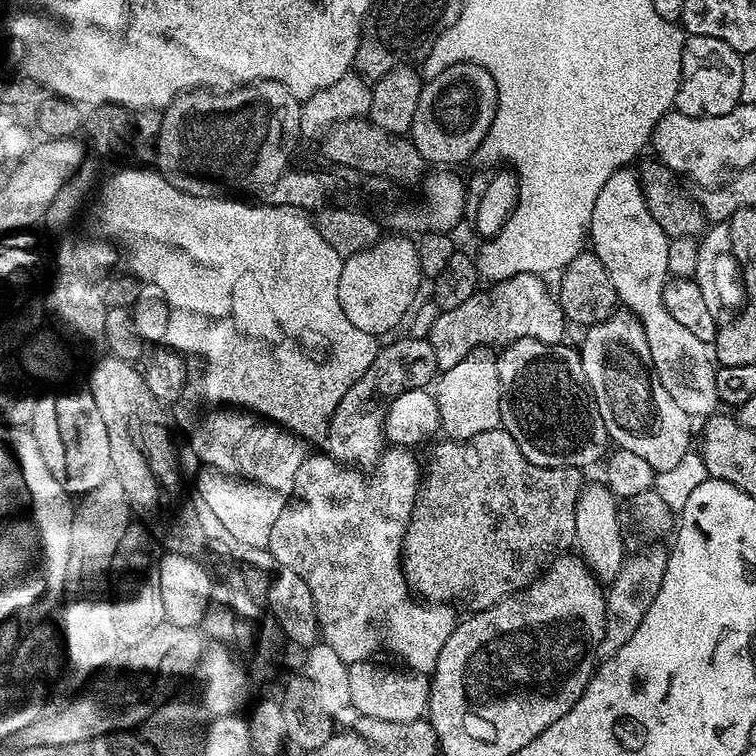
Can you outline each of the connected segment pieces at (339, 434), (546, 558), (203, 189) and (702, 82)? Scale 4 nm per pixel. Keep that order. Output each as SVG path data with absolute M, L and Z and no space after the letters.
M427 339L385 343L370 370L346 392L338 410L332 415L326 441L327 451L345 466L370 466L379 461L386 448L384 419L392 400L411 388L431 385L437 372L436 355Z
M503 426L486 430L486 434L474 434L474 438L469 440L445 439L443 443L432 452L432 461L428 464L428 477L425 480L423 477L422 487L414 504L412 519L408 523L408 533L404 541L402 567L409 587L417 597L425 598L430 602L453 602L452 600L460 600L463 596L472 596L473 602L477 604L475 607L483 610L497 604L499 600L523 592L533 580L537 579L538 573L553 557L563 553L567 549L564 547L575 541L576 507L580 493L586 487L585 473L579 468L543 468L530 462L526 454L522 454L518 442Z
M257 80L254 84L246 84L244 87L236 88L227 94L213 94L208 90L185 92L177 96L174 103L168 105L163 113L160 121L160 136L156 140L155 167L160 175L165 176L173 186L191 196L220 194L225 191L223 188L241 188L244 192L252 192L255 188L263 190L269 184L273 184L282 173L289 171L288 159L291 158L296 143L301 143L302 140L300 135L300 106L301 101L297 100L294 94L290 94L290 90L286 86L282 86L282 82L274 82L273 80Z
M687 35L682 52L682 74L674 105L675 111L691 117L716 117L733 111L741 101L744 66L741 53L720 38Z

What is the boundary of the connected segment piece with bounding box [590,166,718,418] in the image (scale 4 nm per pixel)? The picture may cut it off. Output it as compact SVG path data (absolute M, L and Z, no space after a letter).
M625 166L606 178L606 186L594 202L590 225L590 248L606 266L613 283L616 299L640 320L650 342L650 358L654 362L656 379L666 386L670 398L693 418L707 418L717 411L716 369L709 345L703 344L686 326L670 318L664 305L664 285L668 283L668 241L670 237L654 222L640 188L640 177Z

